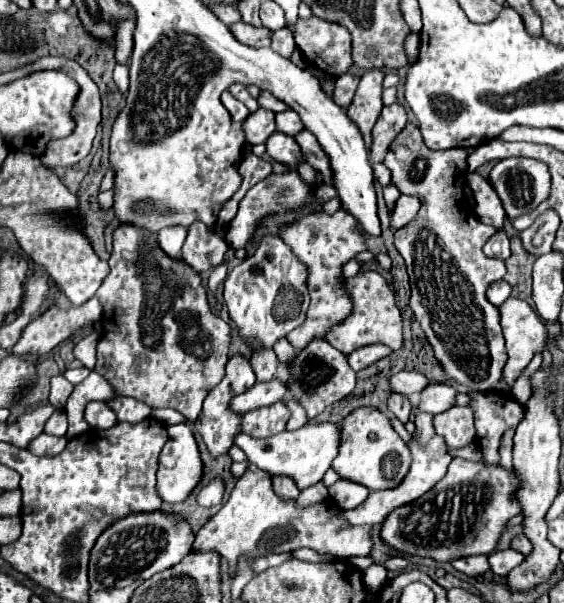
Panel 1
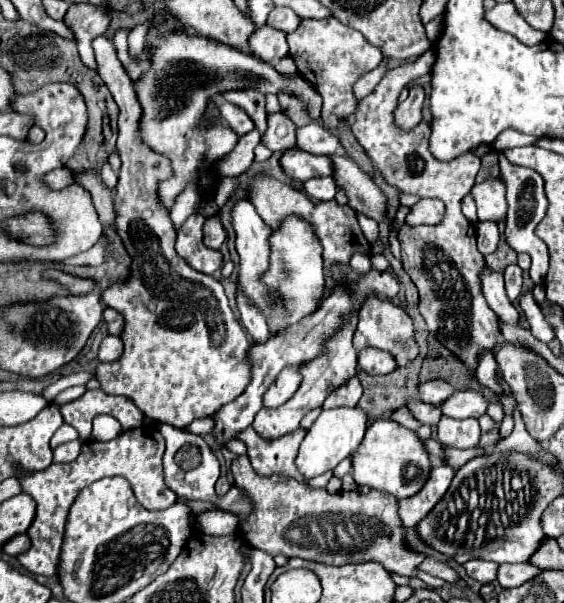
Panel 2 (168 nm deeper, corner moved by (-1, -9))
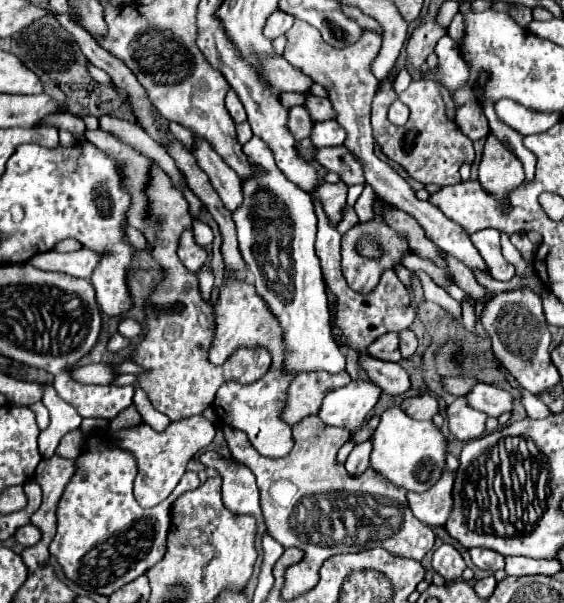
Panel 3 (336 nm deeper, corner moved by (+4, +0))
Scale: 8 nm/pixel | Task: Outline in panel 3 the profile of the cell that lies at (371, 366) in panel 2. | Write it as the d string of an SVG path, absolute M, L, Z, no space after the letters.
M387 332L381 338L377 338L369 348L369 354L381 360L389 360L389 362L399 362L401 360L401 352L399 352L399 334L397 332Z

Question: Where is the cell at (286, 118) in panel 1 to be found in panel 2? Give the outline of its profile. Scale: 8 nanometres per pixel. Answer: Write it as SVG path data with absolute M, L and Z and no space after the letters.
M308 123L304 127L298 127L296 135L296 147L314 155L330 155L340 149L340 139L326 131L318 123Z

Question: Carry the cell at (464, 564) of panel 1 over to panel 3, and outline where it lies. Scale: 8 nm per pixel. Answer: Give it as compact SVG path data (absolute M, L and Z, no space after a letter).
M471 548L471 560L477 568L481 570L501 570L505 566L505 556L497 554L495 550L489 548Z

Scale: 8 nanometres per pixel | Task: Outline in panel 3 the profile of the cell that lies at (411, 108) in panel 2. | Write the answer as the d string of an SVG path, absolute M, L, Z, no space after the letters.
M429 20L417 26L407 42L407 68L421 68L421 64L425 64L425 58L433 52L437 40L445 34L447 28L441 26L437 20Z

